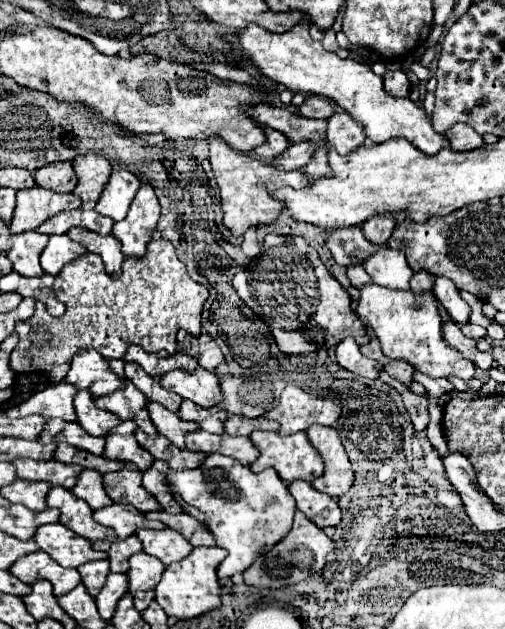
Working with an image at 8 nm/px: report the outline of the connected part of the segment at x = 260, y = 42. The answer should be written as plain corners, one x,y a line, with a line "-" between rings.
302,20
284,34
272,34
252,24
240,30
238,38
252,64
256,64
264,76
278,84
284,84
294,92
308,92
334,100
356,122
364,124
366,136
372,142
380,144
390,138
406,138
426,154
436,154
440,148
448,146
448,140
432,128
430,118
422,108
418,108
410,98
394,98
386,94
382,86
382,76
376,76
368,64
356,62
352,58
342,60
336,54
326,52
322,42
310,38
308,26
310,22

